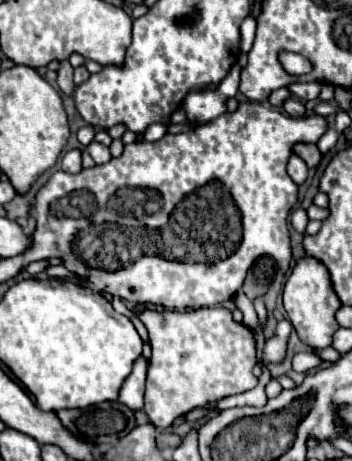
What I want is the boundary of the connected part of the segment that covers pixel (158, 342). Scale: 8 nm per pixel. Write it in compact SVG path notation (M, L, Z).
M215 306L187 312L145 308L135 316L149 330L153 348L147 372L145 412L159 430L169 428L175 418L185 416L193 408L257 386L257 376L253 376L253 366L257 364L253 334L247 326L233 322L227 308Z

